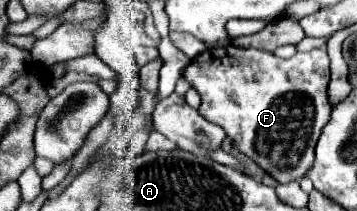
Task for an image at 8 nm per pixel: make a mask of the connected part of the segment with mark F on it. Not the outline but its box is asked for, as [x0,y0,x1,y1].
[185,45,331,183]

